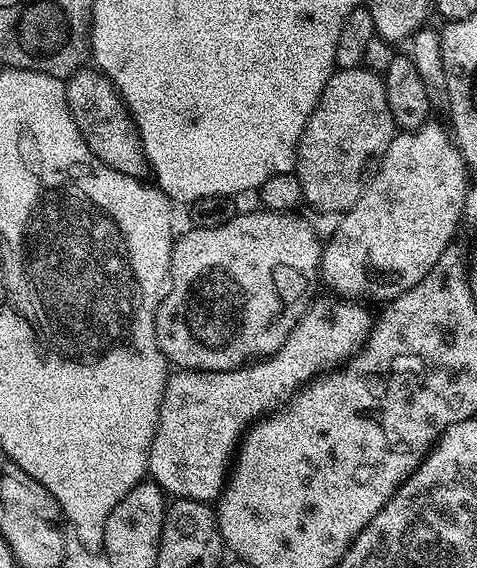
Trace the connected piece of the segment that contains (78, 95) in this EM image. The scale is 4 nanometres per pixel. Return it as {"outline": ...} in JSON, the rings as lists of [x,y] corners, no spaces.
{"outline":[[[81,67],[74,76],[67,78],[66,84],[70,115],[74,115],[74,123],[78,123],[78,131],[82,131],[82,139],[86,139],[90,151],[94,151],[94,155],[102,159],[102,163],[114,167],[114,171],[143,178],[149,172],[144,148],[136,124],[133,123],[132,116],[129,115],[128,108],[124,106],[124,100],[116,92],[111,79],[95,68]]]}

